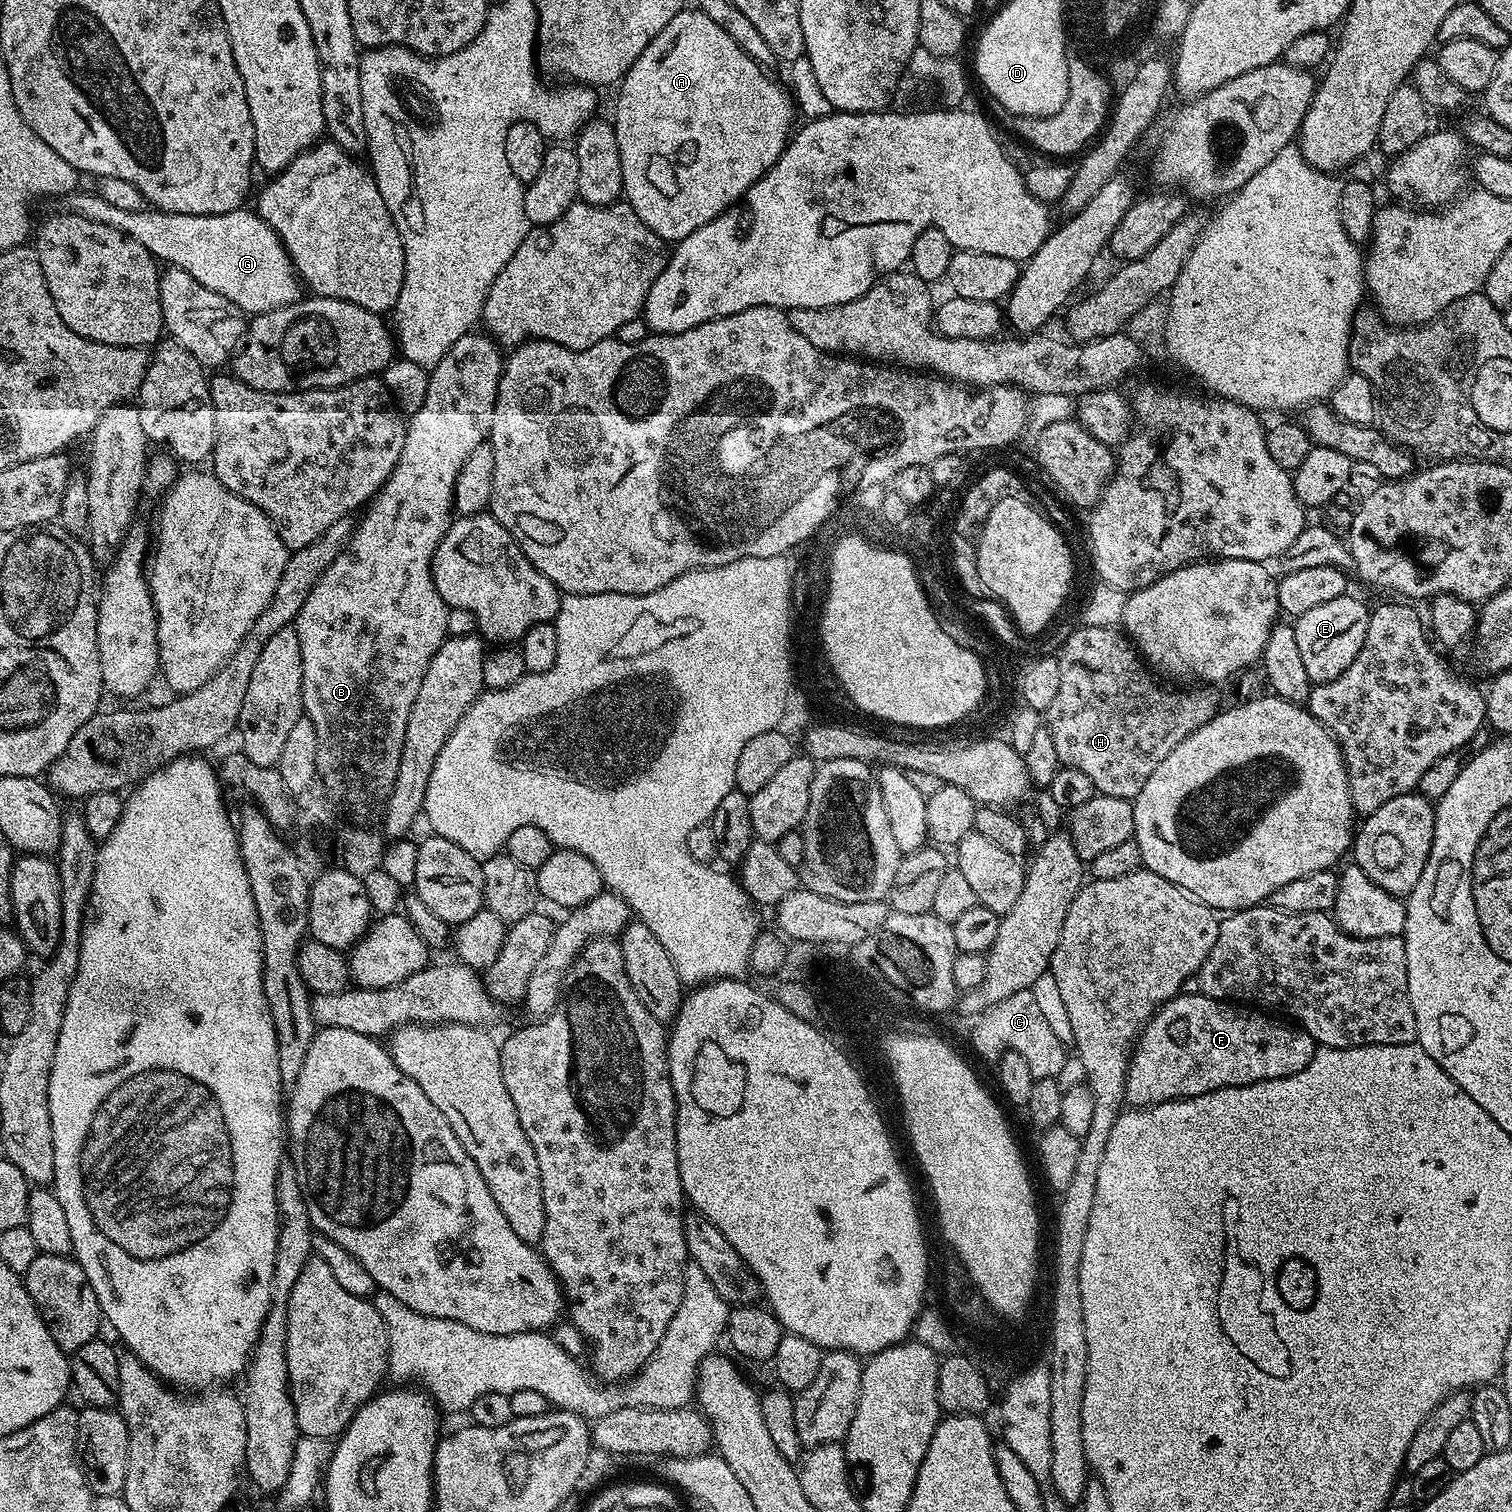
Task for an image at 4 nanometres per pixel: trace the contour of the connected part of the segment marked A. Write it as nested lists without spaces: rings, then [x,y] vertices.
[[[685,10],[642,50],[620,81],[614,127],[622,158],[622,196],[634,214],[664,241],[682,241],[733,204],[741,203],[750,186],[783,154],[794,132],[794,101],[783,83],[775,84],[764,72],[718,22],[710,22],[702,11]]]

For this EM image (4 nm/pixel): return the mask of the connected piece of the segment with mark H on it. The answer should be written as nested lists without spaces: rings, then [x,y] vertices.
[[[1079,627],[1065,638],[1064,645],[1058,651],[1062,683],[1058,686],[1058,698],[1054,698],[1048,707],[1046,727],[1054,738],[1054,746],[1063,767],[1083,770],[1101,796],[1133,801],[1142,786],[1146,786],[1146,778],[1158,770],[1170,750],[1186,742],[1194,730],[1206,726],[1206,722],[1210,722],[1222,711],[1220,696],[1212,686],[1188,686],[1185,692],[1163,688],[1123,631],[1115,627]]]

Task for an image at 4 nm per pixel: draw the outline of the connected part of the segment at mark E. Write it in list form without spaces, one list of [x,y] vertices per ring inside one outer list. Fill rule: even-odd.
[[[1345,594],[1325,602],[1322,606],[1313,606],[1306,610],[1306,614],[1295,617],[1298,651],[1302,654],[1306,674],[1312,679],[1313,684],[1338,678],[1338,674],[1342,674],[1342,670],[1346,670],[1346,666],[1354,662],[1358,650],[1362,650],[1362,642],[1366,642],[1369,611],[1369,605],[1355,600],[1352,594]]]

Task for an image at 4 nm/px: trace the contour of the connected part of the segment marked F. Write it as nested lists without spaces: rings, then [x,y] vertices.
[[[1179,995],[1166,1001],[1152,1015],[1132,1050],[1125,1101],[1132,1108],[1151,1108],[1167,1100],[1185,1100],[1188,1096],[1201,1096],[1219,1088],[1237,1088],[1259,1080],[1286,1078],[1298,1074],[1298,1070],[1306,1070],[1316,1053],[1316,1040],[1304,1028],[1275,1018],[1280,1019],[1252,1006],[1237,1006],[1232,1002],[1212,1000],[1209,996]]]

